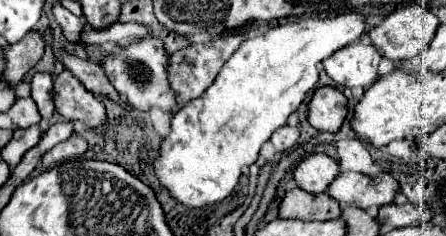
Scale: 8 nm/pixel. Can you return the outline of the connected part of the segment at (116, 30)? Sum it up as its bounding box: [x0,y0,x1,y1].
[82,23,150,45]

